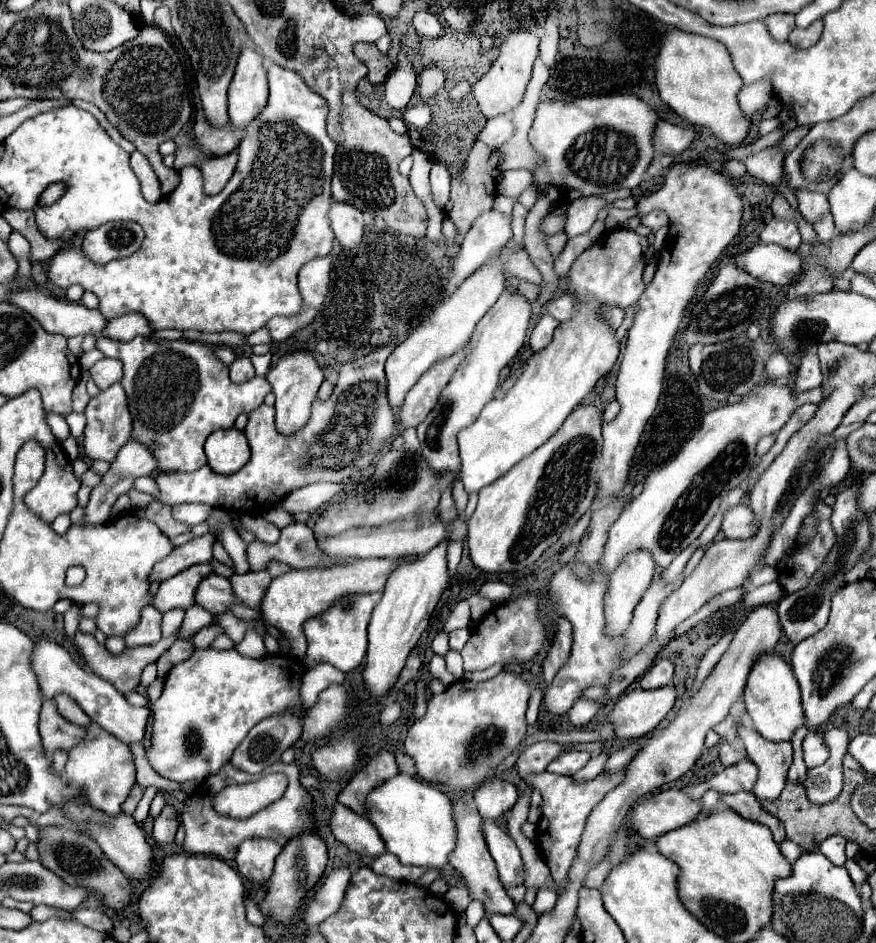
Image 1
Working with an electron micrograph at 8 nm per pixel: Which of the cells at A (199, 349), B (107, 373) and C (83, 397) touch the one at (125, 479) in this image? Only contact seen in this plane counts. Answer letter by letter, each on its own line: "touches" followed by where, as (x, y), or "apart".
A: touches (149, 451)
B: apart
C: apart

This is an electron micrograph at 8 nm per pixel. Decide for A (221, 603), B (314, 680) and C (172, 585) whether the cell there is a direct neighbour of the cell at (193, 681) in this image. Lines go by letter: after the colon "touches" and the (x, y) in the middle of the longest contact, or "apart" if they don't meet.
A: apart
B: touches (300, 687)
C: apart

